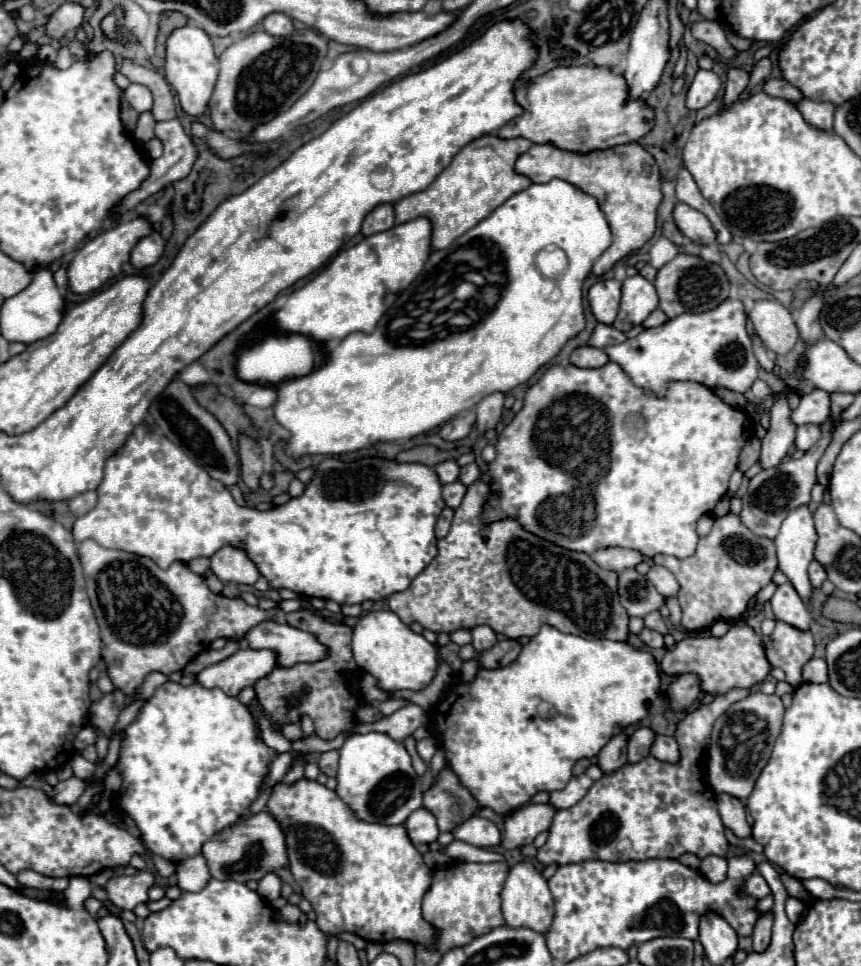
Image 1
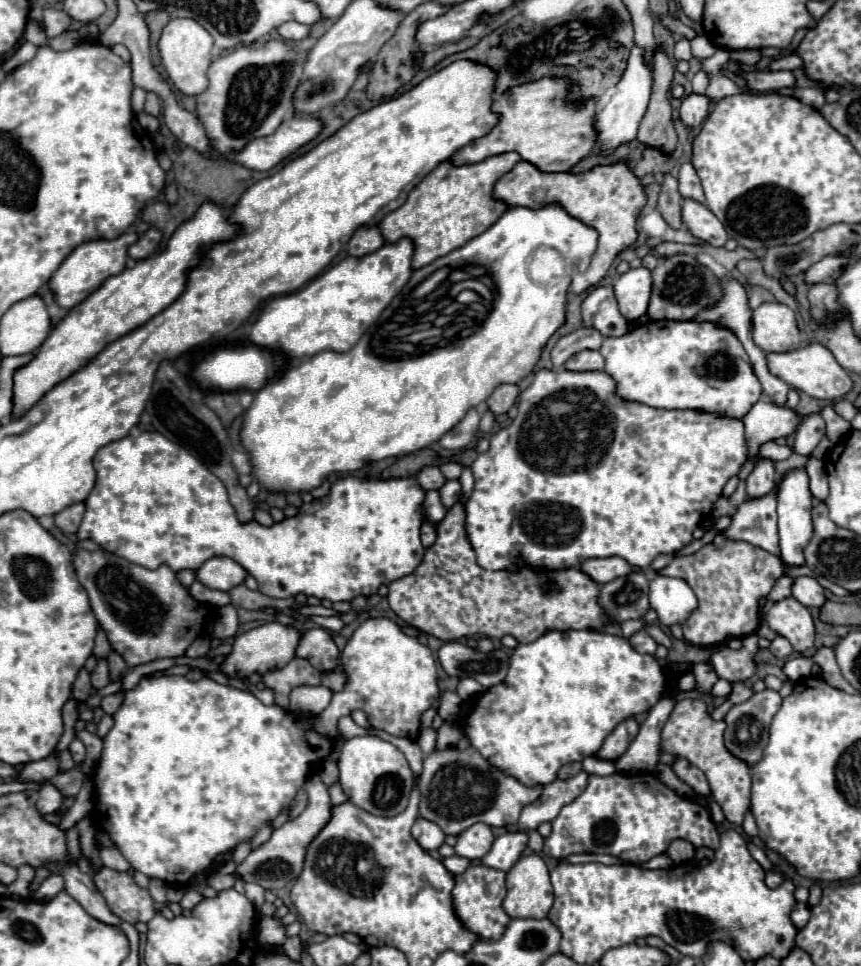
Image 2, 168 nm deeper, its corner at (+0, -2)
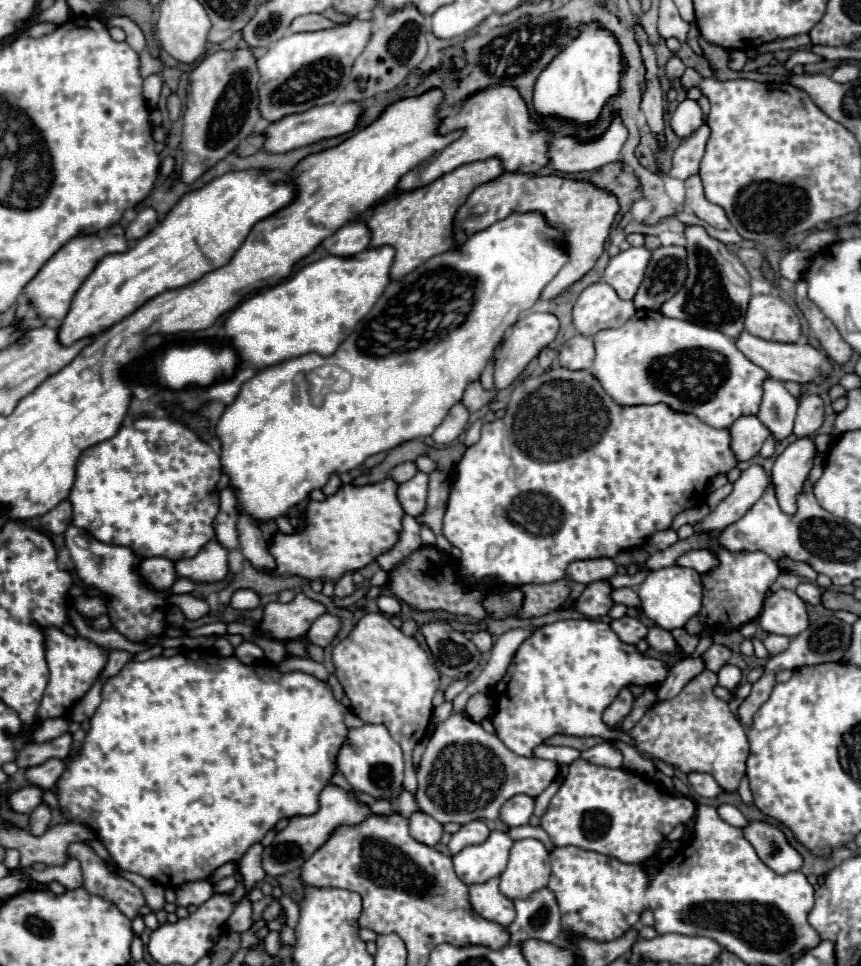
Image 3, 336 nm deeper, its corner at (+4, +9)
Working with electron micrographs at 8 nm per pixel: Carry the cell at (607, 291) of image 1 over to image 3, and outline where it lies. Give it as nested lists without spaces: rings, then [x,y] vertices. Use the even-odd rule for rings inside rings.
[[[595,282],[577,298],[573,306],[573,324],[579,334],[595,336],[603,328],[623,326],[633,314],[633,302],[621,300],[607,282]]]

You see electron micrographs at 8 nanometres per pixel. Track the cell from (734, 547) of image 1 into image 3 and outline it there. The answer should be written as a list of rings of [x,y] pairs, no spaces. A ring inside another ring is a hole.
[[[717,546],[715,552],[721,564],[709,574],[701,576],[703,578],[703,608],[685,626],[689,634],[701,634],[705,626],[713,626],[713,624],[719,624],[723,628],[739,628],[741,624],[755,620],[763,608],[767,590],[771,588],[775,578],[781,574],[779,566],[763,552],[731,554],[731,552],[725,552],[725,548],[721,546]]]

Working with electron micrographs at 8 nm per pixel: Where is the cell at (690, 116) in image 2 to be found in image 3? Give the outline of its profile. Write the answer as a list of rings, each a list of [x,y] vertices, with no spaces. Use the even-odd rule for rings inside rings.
[[[683,100],[671,116],[671,128],[681,140],[695,134],[703,122],[703,112],[693,100]]]

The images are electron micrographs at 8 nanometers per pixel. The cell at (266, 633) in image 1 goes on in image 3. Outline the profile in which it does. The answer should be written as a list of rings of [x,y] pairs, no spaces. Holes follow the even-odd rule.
[[[323,614],[311,624],[311,628],[307,632],[307,638],[309,638],[311,644],[317,644],[317,646],[325,648],[325,646],[331,644],[331,640],[339,632],[339,628],[341,628],[341,618],[339,616]]]

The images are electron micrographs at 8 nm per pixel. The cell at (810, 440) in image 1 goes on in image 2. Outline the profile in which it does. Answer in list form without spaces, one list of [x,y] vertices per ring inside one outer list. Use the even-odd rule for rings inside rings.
[[[811,413],[805,417],[805,421],[795,431],[795,453],[799,455],[811,455],[821,437],[825,435],[825,421],[819,413]]]

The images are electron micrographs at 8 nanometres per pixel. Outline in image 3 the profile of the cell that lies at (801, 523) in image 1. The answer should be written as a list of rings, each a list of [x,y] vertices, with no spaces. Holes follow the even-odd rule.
[[[805,436],[791,442],[775,460],[773,484],[777,488],[777,500],[783,512],[795,512],[795,500],[803,490],[803,482],[807,480],[809,470],[813,468],[815,452],[813,438]]]

